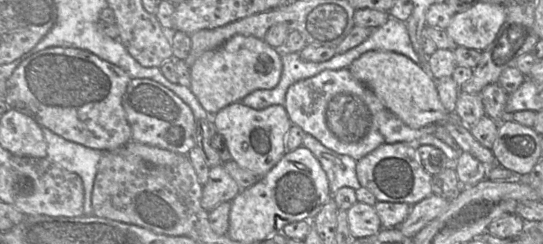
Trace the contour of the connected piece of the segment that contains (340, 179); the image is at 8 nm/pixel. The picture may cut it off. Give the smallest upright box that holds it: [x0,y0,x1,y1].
[302,133,361,198]

